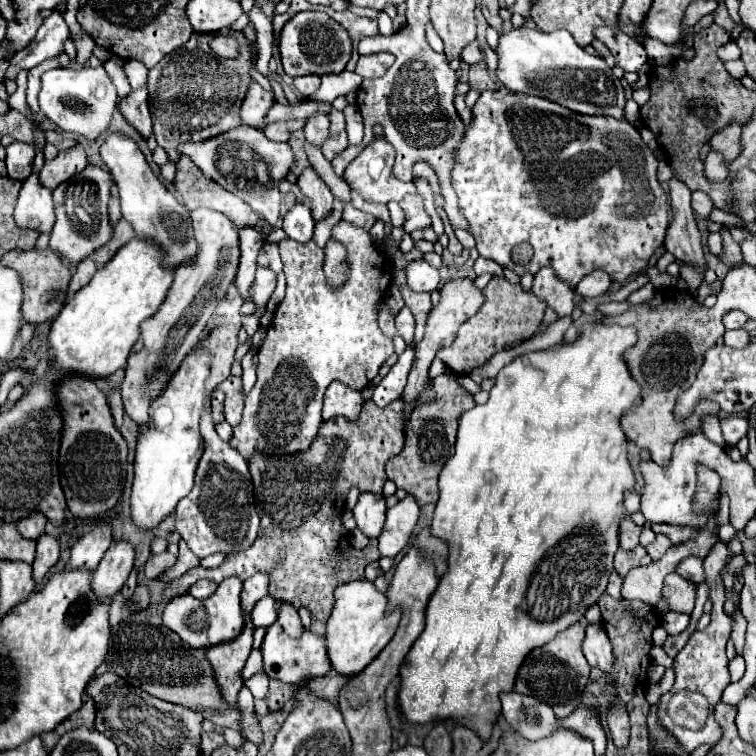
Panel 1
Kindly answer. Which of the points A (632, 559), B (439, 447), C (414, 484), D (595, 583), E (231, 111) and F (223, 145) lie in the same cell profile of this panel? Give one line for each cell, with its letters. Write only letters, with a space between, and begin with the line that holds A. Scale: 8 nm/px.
A
B C
D
E
F

